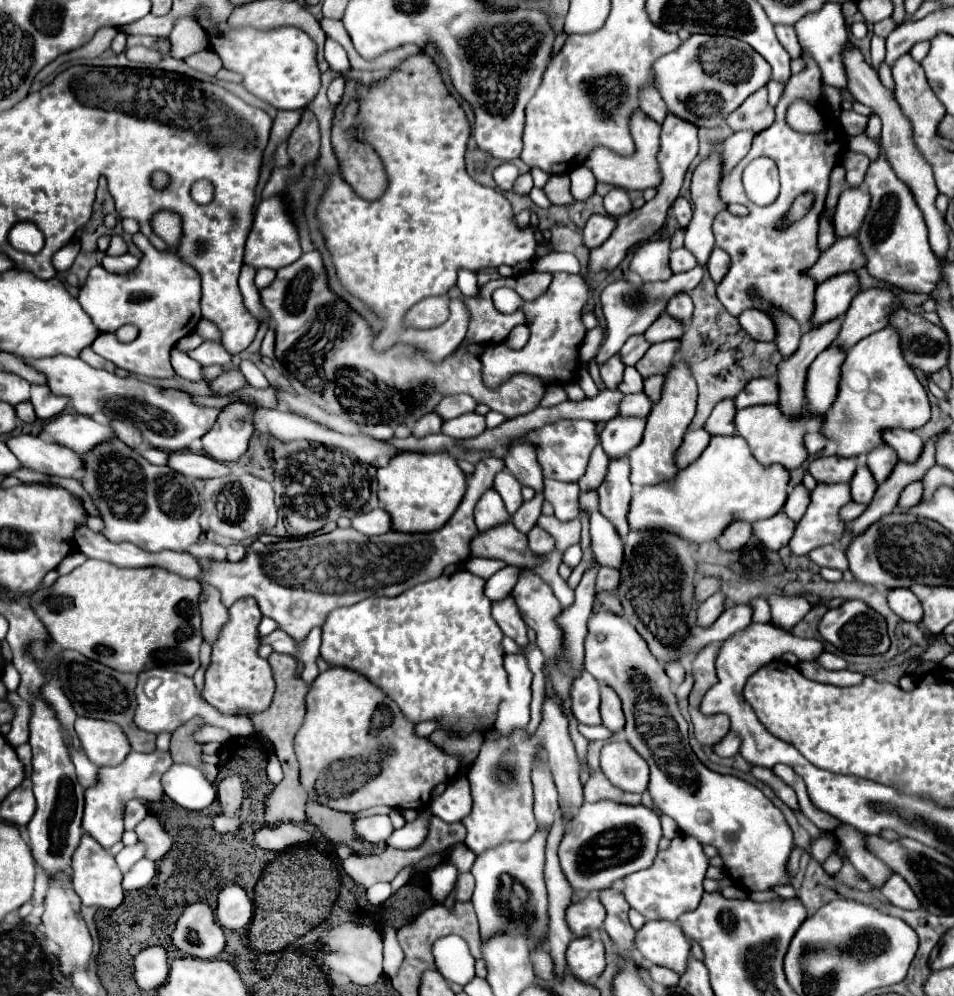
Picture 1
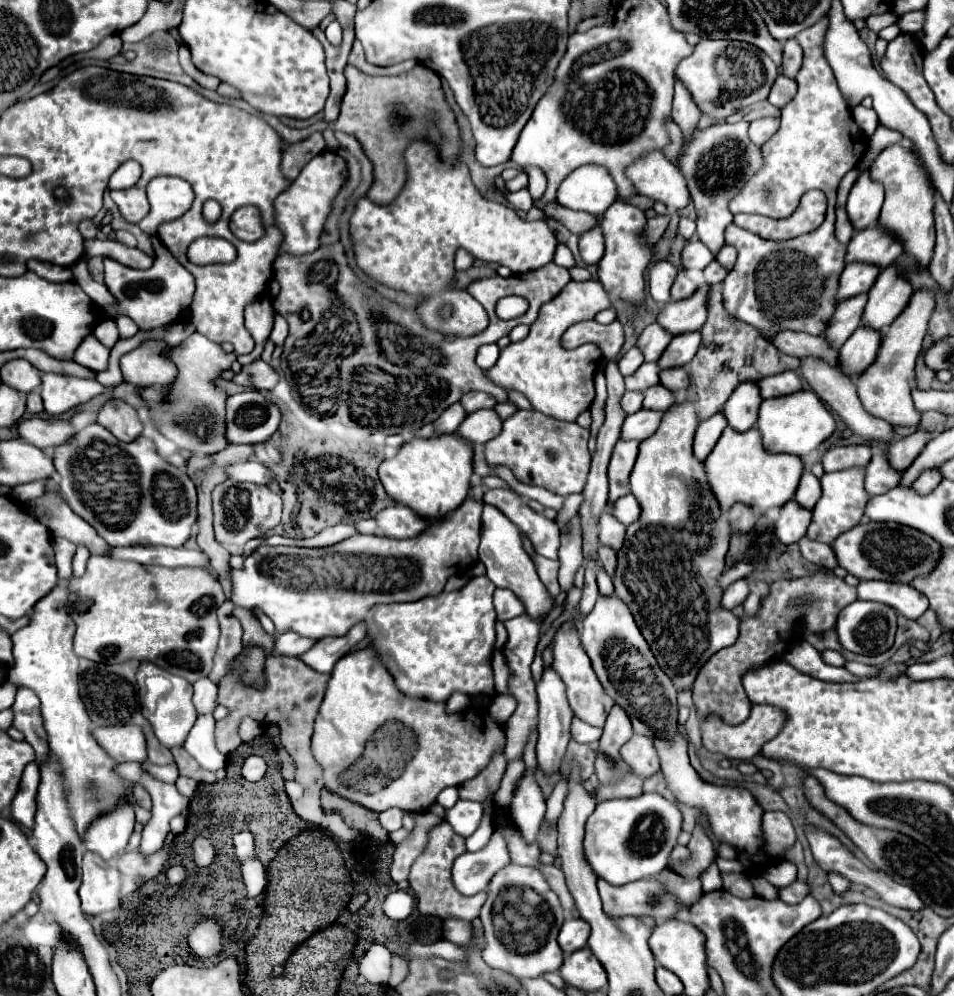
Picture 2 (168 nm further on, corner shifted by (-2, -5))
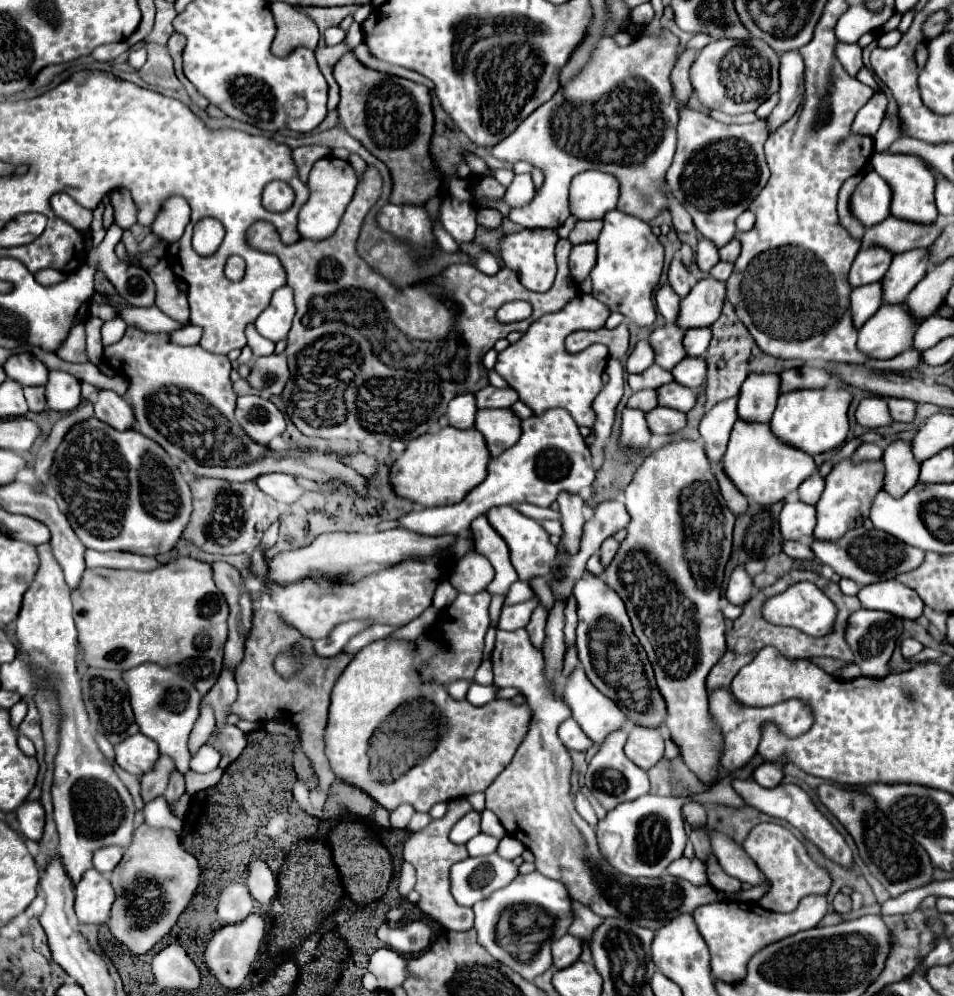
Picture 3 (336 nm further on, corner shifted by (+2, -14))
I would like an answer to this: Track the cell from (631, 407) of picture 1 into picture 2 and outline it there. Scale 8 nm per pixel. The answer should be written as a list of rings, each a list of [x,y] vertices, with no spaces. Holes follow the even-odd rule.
[[[653,385],[649,389],[643,391],[643,405],[641,409],[651,409],[651,411],[665,411],[673,405],[675,397],[673,393],[669,393],[669,389],[661,387],[661,385]]]

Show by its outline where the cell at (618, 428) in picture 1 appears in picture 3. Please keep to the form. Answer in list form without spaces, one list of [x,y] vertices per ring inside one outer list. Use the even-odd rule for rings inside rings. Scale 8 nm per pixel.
[[[657,406],[655,410],[647,412],[647,418],[649,418],[649,428],[653,430],[653,434],[673,434],[683,430],[687,424],[685,412],[665,408],[665,406]]]

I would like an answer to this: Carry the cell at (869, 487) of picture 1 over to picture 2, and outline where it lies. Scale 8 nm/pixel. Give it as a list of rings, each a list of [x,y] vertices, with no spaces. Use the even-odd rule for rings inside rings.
[[[875,455],[865,469],[865,491],[871,497],[883,495],[889,489],[897,487],[899,479],[901,479],[901,473],[891,469],[891,465],[885,461],[885,455]]]

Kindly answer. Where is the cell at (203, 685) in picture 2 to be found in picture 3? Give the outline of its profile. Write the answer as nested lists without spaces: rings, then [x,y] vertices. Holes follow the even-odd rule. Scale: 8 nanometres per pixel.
[[[201,704],[201,712],[199,712],[199,718],[191,730],[191,736],[189,736],[189,752],[191,756],[195,756],[195,752],[205,744],[205,740],[211,736],[215,728],[215,716],[213,716],[213,710],[205,704]]]

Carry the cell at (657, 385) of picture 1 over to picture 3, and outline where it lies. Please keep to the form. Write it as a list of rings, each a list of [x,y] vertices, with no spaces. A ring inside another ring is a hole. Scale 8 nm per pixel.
[[[687,356],[671,372],[675,376],[675,382],[683,382],[683,386],[689,386],[689,388],[699,388],[707,374],[707,362],[705,358]]]

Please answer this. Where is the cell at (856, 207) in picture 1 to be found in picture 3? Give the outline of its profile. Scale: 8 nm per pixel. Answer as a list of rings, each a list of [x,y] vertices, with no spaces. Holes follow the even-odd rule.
[[[867,172],[853,194],[853,214],[865,222],[865,228],[871,228],[891,216],[891,186],[875,172]]]

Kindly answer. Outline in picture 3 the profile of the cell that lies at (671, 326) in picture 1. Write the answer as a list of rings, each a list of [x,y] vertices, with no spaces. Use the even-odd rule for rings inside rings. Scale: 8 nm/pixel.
[[[715,278],[699,280],[681,300],[681,314],[677,324],[685,330],[693,326],[711,326],[721,314],[725,294],[725,282]]]

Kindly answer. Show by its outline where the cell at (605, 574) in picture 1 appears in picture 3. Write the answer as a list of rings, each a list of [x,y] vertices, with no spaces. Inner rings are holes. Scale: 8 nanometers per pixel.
[[[607,538],[607,540],[603,542],[603,546],[601,546],[601,550],[599,550],[603,566],[609,566],[609,562],[613,560],[613,556],[617,554],[617,550],[619,550],[619,542],[617,542],[615,538]]]

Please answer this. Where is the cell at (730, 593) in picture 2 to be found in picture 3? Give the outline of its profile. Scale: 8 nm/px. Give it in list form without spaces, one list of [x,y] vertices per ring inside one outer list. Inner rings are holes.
[[[737,566],[729,578],[727,586],[727,600],[733,604],[745,604],[745,598],[751,598],[753,594],[753,578],[745,572],[743,566]]]

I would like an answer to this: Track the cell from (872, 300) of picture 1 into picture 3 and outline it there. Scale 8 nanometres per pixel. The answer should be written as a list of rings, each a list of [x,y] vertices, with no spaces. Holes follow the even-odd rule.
[[[907,250],[895,254],[891,268],[883,278],[883,302],[885,304],[901,304],[907,294],[919,284],[919,280],[927,274],[929,266],[929,250]]]

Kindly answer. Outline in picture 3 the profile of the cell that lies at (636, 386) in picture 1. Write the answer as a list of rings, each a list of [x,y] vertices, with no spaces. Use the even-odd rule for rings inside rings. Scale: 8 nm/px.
[[[653,364],[641,374],[629,374],[629,386],[633,392],[643,390],[643,388],[657,388],[667,382],[673,382],[673,374],[669,370],[663,370],[661,366]]]

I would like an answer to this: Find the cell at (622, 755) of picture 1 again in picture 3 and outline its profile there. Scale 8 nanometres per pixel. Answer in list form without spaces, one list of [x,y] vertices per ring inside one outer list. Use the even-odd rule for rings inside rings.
[[[633,726],[625,744],[625,754],[643,770],[653,768],[663,758],[665,740],[659,728]]]

